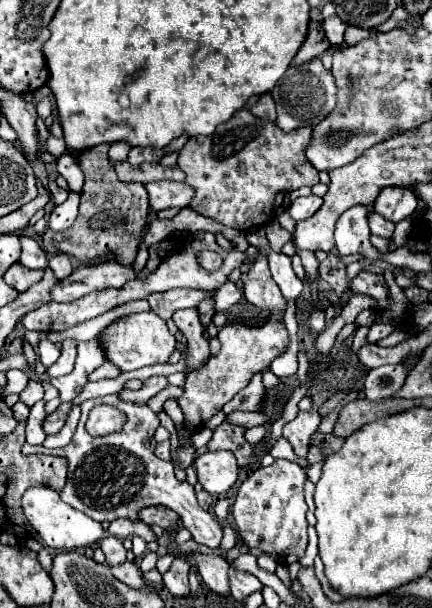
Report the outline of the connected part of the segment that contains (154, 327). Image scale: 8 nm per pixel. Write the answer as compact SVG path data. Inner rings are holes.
M152 310L132 314L128 318L120 318L112 322L108 328L102 330L102 336L104 336L104 346L106 346L106 358L112 364L116 364L122 372L138 370L150 364L166 364L176 348L174 334L168 330L166 322L160 316L152 314Z

